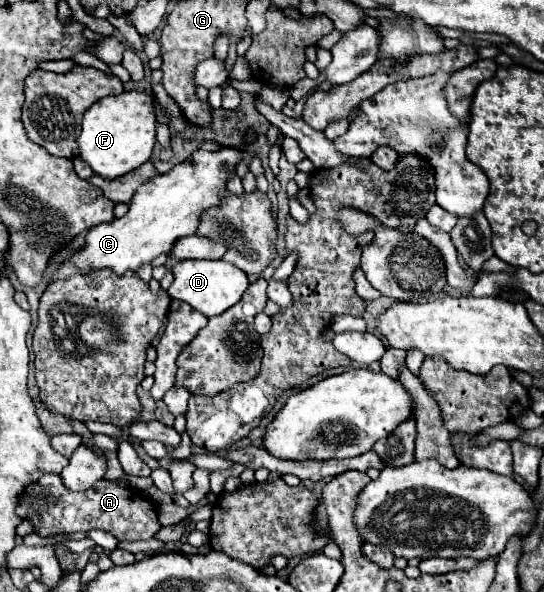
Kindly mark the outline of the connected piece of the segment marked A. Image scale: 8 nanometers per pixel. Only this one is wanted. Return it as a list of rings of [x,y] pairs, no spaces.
[[[45,474],[39,482],[29,484],[23,492],[17,514],[35,526],[39,536],[55,536],[61,532],[87,532],[101,528],[111,532],[117,540],[149,540],[159,532],[155,502],[141,490],[123,486],[119,480],[99,480],[93,488],[83,492],[69,490],[59,474]]]

